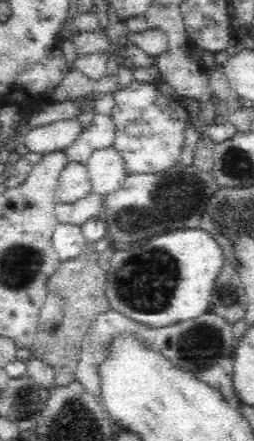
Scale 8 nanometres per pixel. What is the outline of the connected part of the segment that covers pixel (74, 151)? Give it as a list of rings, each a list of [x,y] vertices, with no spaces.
[[[96,114],[78,133],[76,139],[59,152],[66,163],[83,163],[94,149],[109,146],[113,134],[113,124],[108,116]]]

